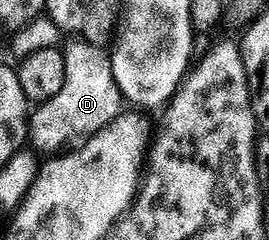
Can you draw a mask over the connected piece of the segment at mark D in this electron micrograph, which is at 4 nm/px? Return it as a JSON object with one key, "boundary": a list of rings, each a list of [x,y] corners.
{"boundary":[[[87,39],[73,40],[76,41],[64,52],[67,82],[62,94],[58,94],[58,98],[47,104],[39,105],[30,116],[30,144],[37,153],[67,153],[73,146],[104,131],[109,124],[115,124],[121,115],[122,97],[120,88],[116,85],[111,55],[87,44],[84,41]]]}

